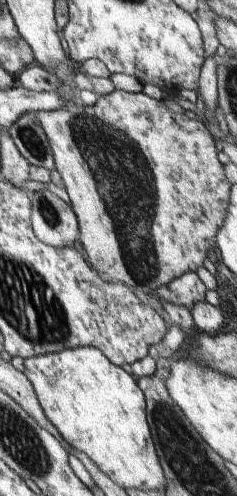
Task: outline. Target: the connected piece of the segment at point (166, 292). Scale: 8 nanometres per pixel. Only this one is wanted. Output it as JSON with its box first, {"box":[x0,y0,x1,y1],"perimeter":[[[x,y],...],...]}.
{"box":[158,271,207,310],"perimeter":[[[186,271],[167,285],[158,287],[158,300],[168,301],[172,305],[184,305],[189,310],[200,301],[205,301],[207,289],[198,277],[196,271]]]}

